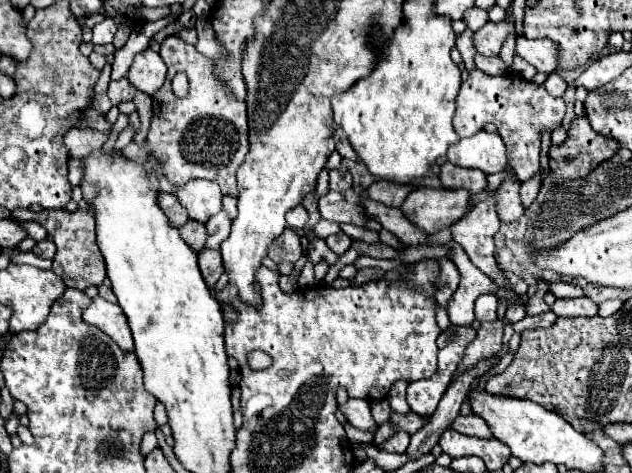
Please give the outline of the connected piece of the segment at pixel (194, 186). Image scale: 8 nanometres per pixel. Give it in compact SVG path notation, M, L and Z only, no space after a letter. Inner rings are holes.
M149 155L149 163L153 165L157 179L159 179L159 189L165 193L175 195L181 205L187 209L189 219L199 221L199 223L207 223L207 219L215 213L221 211L221 199L223 193L219 189L219 185L215 185L215 181L205 181L205 179L193 179L187 181L185 185L173 185L161 171L161 163Z

